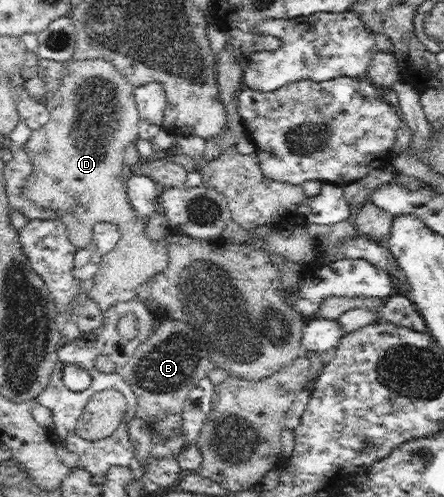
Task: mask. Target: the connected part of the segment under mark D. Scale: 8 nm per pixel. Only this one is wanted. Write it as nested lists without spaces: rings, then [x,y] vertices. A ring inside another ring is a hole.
[[[71,59],[68,62],[66,71],[56,91],[45,100],[45,106],[50,115],[47,124],[44,124],[37,131],[31,131],[30,138],[23,148],[29,155],[32,162],[32,171],[27,176],[25,182],[25,197],[35,203],[41,209],[49,209],[55,212],[63,225],[67,228],[70,242],[78,249],[83,250],[91,244],[92,231],[97,223],[107,222],[119,226],[121,232],[121,260],[111,260],[109,262],[103,258],[103,268],[107,270],[111,264],[113,272],[99,270],[94,276],[94,286],[89,292],[89,296],[98,304],[101,312],[104,313],[104,322],[111,309],[122,306],[136,298],[136,288],[146,283],[151,277],[167,269],[169,263],[169,250],[167,236],[161,240],[153,240],[147,237],[146,220],[140,220],[133,211],[127,193],[127,181],[121,177],[123,170],[123,155],[126,148],[139,136],[138,120],[139,111],[135,104],[133,86],[119,71],[115,64],[105,59]],[[133,244],[133,272],[127,272],[127,262],[125,252],[131,250]],[[103,278],[115,278],[115,280],[125,280],[119,286],[127,286],[127,292],[107,292],[105,286],[101,286]]]

